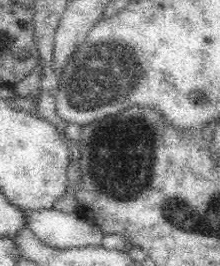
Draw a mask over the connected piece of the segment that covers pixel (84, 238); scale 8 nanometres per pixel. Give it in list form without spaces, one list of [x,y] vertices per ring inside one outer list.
[[[41,209],[29,212],[28,229],[34,232],[39,242],[60,250],[80,246],[100,246],[104,233],[84,215]]]

